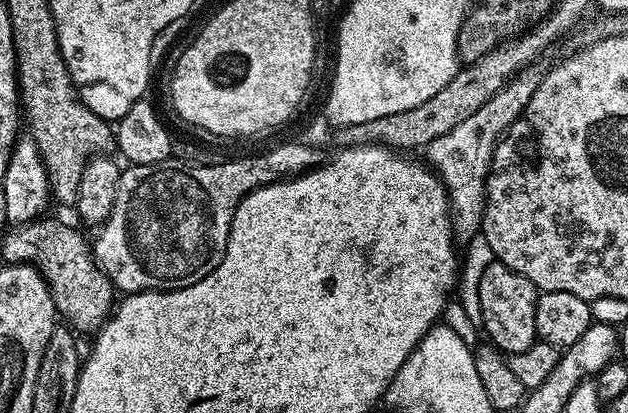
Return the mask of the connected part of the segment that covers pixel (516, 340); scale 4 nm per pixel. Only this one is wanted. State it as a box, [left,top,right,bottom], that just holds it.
[479,262,538,356]

